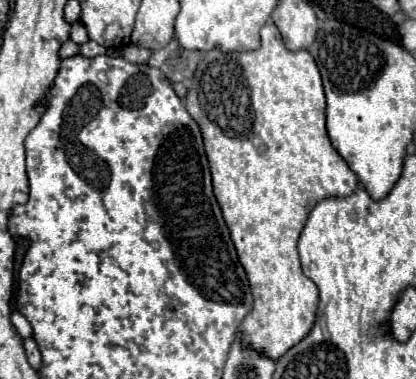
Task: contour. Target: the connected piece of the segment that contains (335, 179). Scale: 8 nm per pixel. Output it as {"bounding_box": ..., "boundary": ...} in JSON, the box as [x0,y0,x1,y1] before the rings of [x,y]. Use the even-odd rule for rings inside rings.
{"bounding_box":[186,22,358,360],"boundary":[[[270,22],[262,28],[262,44],[258,50],[240,54],[210,50],[204,56],[188,90],[186,110],[202,130],[214,196],[222,208],[254,296],[254,308],[240,328],[242,348],[252,348],[270,360],[278,360],[308,336],[316,320],[318,288],[302,274],[296,250],[308,214],[324,198],[346,198],[358,188],[356,174],[332,148],[326,134],[326,98],[318,66],[306,50],[290,52],[278,28]]]}

